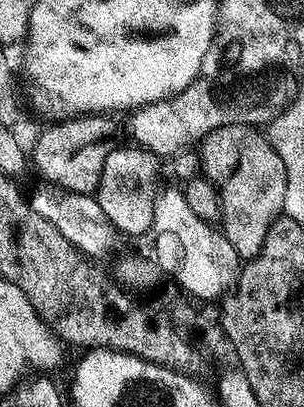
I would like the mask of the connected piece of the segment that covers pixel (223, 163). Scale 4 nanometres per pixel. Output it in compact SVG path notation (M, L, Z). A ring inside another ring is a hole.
M245 123L215 128L201 139L199 153L204 177L217 187L221 198L221 233L231 240L238 259L253 258L263 246L271 224L282 217L285 208L287 168L283 168L279 152L275 152L264 129Z

